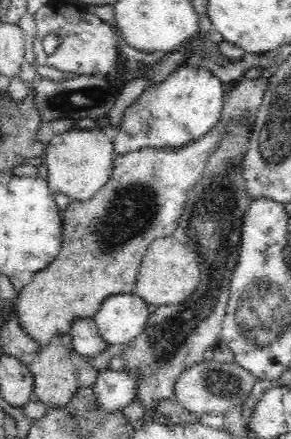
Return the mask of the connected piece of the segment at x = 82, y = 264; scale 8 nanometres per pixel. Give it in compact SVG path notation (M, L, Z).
M275 69L268 70L264 76L257 79L243 77L227 86L220 118L207 134L182 145L177 150L169 147L148 147L119 155L114 159L111 179L92 195L91 199L73 200L61 213L63 245L59 255L56 255L47 268L35 274L31 283L21 289L17 298L16 319L35 342L47 347L55 335L70 335L75 319L93 319L107 297L132 294L138 281L142 257L154 239L174 235L187 195L191 187L202 177L207 161L221 139L221 133L225 133L223 129L227 129L227 125L237 119L246 125L256 123L256 115L267 91L267 83L271 79L271 74L275 73Z

